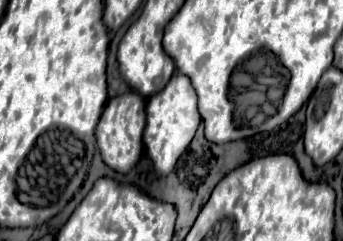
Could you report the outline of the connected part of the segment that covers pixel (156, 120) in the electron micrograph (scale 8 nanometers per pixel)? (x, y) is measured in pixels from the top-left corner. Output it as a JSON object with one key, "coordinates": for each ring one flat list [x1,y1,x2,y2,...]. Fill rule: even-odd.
{"coordinates":[[174,74,168,86,160,94,154,94,152,98,148,98,144,144,150,160,154,162,154,170,160,178,166,178,176,168,176,164,184,156,184,150,188,150,200,122,202,122,202,116,198,112,196,90,192,88,190,80,182,74]]}

